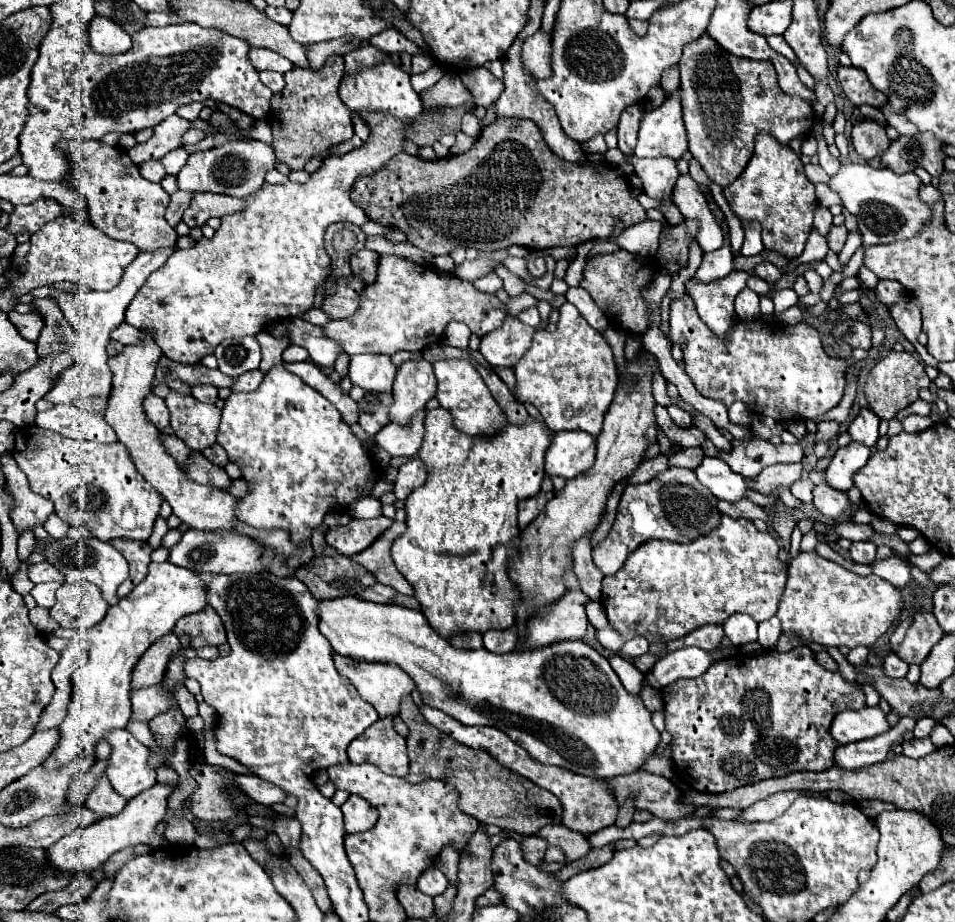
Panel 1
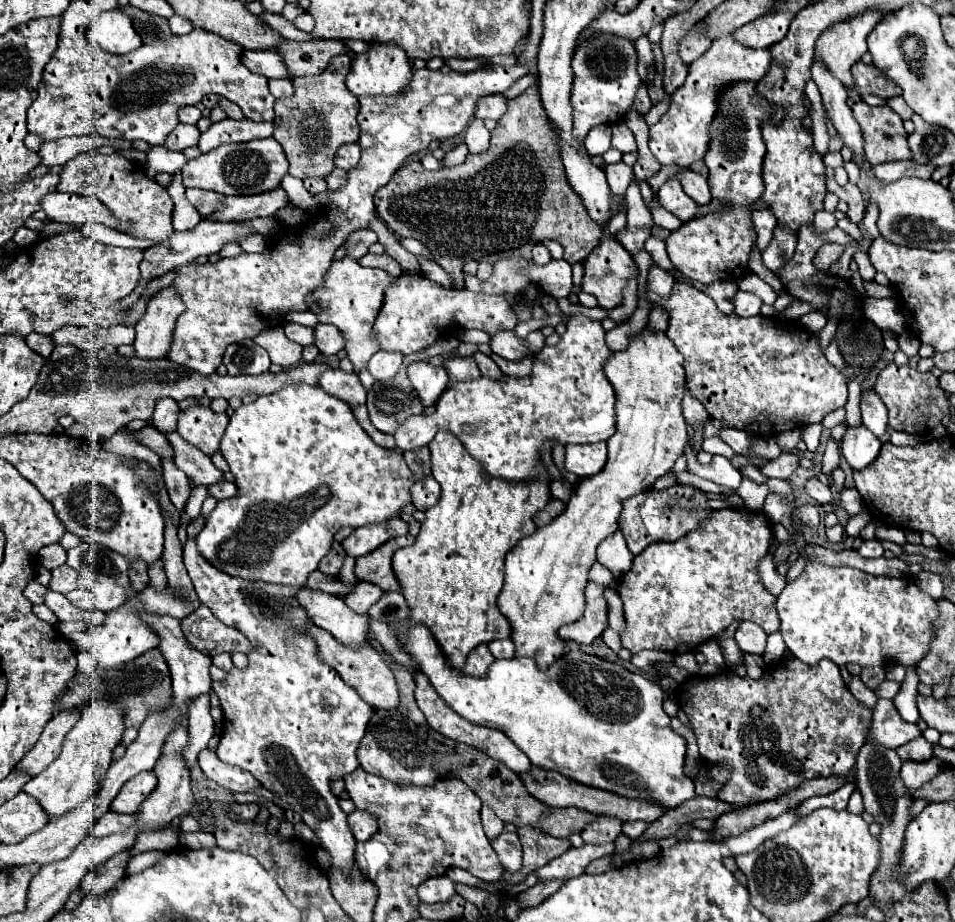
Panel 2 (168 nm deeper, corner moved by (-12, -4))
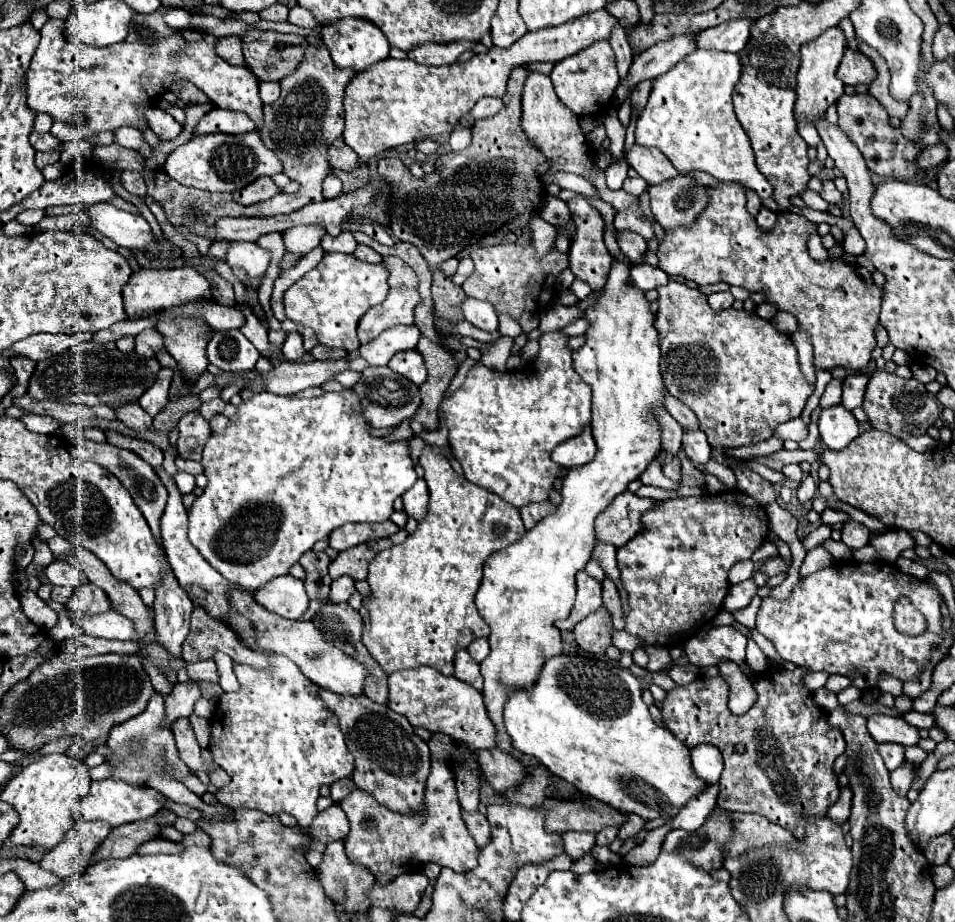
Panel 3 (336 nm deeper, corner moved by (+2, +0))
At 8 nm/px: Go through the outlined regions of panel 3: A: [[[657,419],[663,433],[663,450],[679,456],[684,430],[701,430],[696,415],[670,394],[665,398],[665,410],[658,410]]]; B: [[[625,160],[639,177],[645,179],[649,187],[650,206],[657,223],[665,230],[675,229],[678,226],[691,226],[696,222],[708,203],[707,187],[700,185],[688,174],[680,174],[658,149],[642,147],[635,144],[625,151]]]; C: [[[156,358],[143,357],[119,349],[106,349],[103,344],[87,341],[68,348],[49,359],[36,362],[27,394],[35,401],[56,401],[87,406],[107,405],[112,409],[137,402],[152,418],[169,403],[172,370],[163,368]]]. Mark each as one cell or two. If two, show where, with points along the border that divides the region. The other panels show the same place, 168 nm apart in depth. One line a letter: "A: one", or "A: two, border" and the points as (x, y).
A: two, border (665, 410), (675, 420), (683, 430)
B: two, border (680, 174), (674, 178), (669, 178), (649, 186)
C: two, border (163, 368), (151, 385), (137, 401)

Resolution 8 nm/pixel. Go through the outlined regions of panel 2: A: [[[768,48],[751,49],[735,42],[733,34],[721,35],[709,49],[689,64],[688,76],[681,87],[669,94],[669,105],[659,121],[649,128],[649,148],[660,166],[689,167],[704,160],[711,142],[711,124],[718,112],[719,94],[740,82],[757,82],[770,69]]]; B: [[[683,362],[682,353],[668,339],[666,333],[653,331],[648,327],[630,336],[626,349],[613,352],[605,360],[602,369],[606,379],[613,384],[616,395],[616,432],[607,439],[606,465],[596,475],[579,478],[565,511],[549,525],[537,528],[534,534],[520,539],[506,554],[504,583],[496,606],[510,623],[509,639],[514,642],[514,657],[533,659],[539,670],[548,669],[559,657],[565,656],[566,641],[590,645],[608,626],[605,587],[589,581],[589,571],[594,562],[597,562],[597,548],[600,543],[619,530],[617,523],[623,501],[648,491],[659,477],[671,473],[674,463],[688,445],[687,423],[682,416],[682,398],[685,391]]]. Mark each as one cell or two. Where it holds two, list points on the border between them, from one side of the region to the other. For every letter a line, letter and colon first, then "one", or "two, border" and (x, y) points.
A: one
B: two, border (588, 580), (584, 588), (583, 612), (574, 622), (564, 624), (557, 631), (565, 641)

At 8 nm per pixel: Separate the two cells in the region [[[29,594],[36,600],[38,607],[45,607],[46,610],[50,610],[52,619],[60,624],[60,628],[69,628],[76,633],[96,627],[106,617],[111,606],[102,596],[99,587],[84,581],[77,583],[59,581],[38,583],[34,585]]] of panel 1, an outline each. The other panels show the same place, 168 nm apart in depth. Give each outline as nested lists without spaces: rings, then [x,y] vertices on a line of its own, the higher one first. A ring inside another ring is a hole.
[[[59,581],[38,583],[34,585],[29,594],[36,600],[38,607],[45,607],[46,610],[49,610],[54,606],[55,594],[57,594],[58,589],[60,589],[62,585],[63,582]]]
[[[63,582],[55,594],[54,606],[49,610],[60,628],[69,628],[79,633],[102,622],[110,606],[99,587],[92,583]]]

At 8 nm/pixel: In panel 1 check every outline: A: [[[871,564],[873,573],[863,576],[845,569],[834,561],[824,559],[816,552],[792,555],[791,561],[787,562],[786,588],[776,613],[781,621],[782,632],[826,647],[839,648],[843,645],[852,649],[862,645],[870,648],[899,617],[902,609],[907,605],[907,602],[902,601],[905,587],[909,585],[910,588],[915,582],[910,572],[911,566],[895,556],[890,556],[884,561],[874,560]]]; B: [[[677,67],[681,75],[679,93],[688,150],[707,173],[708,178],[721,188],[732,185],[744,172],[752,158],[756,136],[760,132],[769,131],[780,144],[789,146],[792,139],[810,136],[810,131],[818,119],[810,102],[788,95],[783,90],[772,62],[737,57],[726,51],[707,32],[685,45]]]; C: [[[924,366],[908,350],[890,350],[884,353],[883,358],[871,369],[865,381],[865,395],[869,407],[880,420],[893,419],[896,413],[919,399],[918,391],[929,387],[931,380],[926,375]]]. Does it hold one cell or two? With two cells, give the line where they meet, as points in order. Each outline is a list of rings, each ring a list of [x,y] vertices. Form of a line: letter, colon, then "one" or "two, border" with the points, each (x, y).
A: two, border (873, 573), (890, 582), (902, 592)
B: one
C: one

